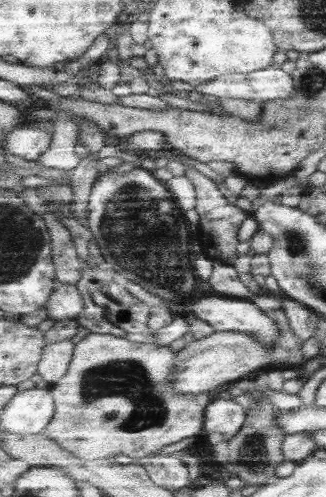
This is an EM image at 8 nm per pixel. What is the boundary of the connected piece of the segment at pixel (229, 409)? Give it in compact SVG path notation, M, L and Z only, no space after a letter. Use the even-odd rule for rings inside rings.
M213 398L207 407L202 434L221 433L226 441L244 428L248 420L248 408L242 407L234 399Z

